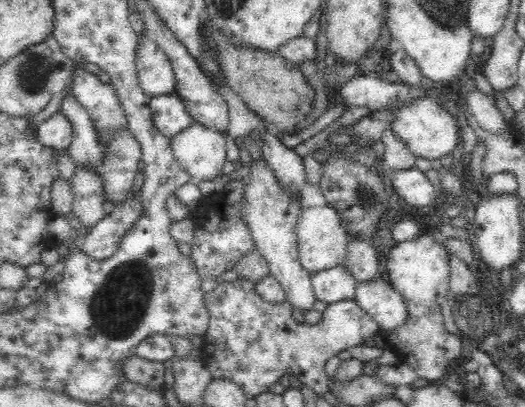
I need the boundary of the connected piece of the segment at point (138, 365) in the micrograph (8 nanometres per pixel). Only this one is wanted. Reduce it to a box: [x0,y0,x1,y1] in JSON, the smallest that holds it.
[123,355,165,388]

